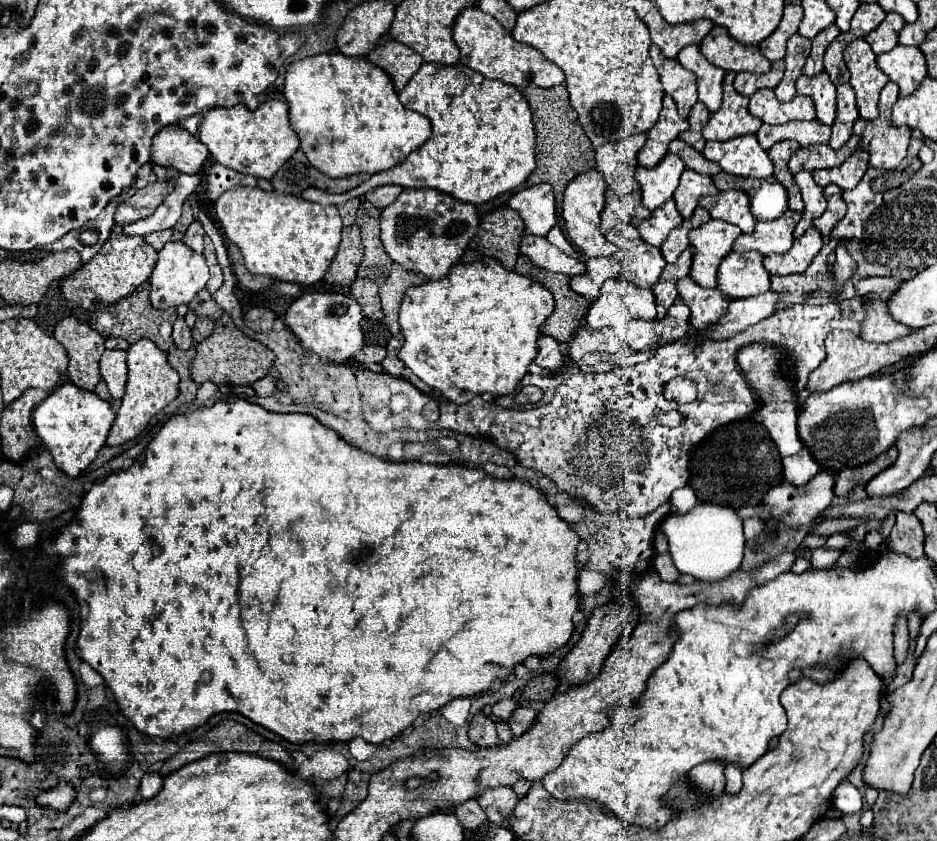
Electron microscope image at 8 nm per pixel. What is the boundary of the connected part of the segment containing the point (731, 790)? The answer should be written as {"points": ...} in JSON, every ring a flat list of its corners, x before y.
{"points":[[730,764,724,768,726,774,726,790,728,794,738,794,742,788,742,768,738,764]]}

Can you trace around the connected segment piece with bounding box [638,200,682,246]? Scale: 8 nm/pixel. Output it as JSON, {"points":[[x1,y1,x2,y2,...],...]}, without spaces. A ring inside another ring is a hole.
{"points":[[668,200,658,210,654,210,648,220,642,220,638,224,638,234,646,244,660,246,666,240,668,232,680,224,682,224,682,218,676,210,676,204,674,200]]}

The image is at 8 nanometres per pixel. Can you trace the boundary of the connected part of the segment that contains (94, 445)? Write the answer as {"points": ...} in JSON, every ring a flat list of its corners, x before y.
{"points":[[66,382,60,388,56,388,46,400,42,400,36,406,32,414,32,424,36,434,50,450,54,464,68,478,76,478,90,466,98,450,104,446,112,422,114,422,114,412,110,410,108,402,98,398,94,392,80,390,72,382]]}

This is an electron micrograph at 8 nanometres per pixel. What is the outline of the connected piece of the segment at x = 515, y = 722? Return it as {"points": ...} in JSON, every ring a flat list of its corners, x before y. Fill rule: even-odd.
{"points":[[518,706,512,716,508,718,508,726,512,730,514,736,522,736,526,730,530,730,530,726,536,722,538,710,534,708,526,708,526,706]]}

